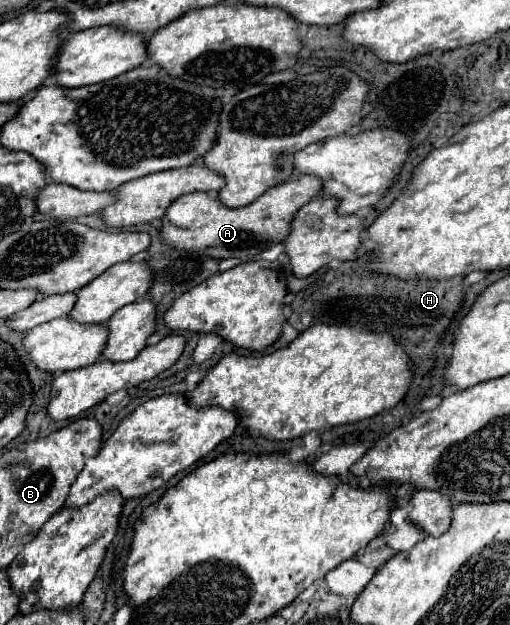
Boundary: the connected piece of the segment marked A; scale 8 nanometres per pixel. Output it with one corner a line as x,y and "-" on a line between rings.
301,175
277,187
271,187
251,205
237,207
237,209
225,207
211,193
203,193
203,191
187,193
167,209
169,221
161,227
161,235
165,237
165,243
177,249
207,251
209,255
219,259
227,259
227,257
255,259
263,249
281,243
289,235
291,221
295,219
297,211
313,197
317,197
321,189
323,189
323,181
319,177

